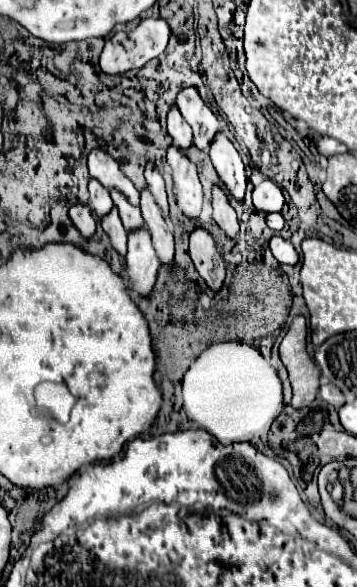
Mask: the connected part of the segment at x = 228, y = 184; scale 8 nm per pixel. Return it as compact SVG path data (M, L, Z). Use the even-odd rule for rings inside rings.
M217 134L211 144L209 156L217 170L221 186L227 190L231 198L235 198L237 202L243 202L247 178L245 178L245 166L235 146L223 134Z

